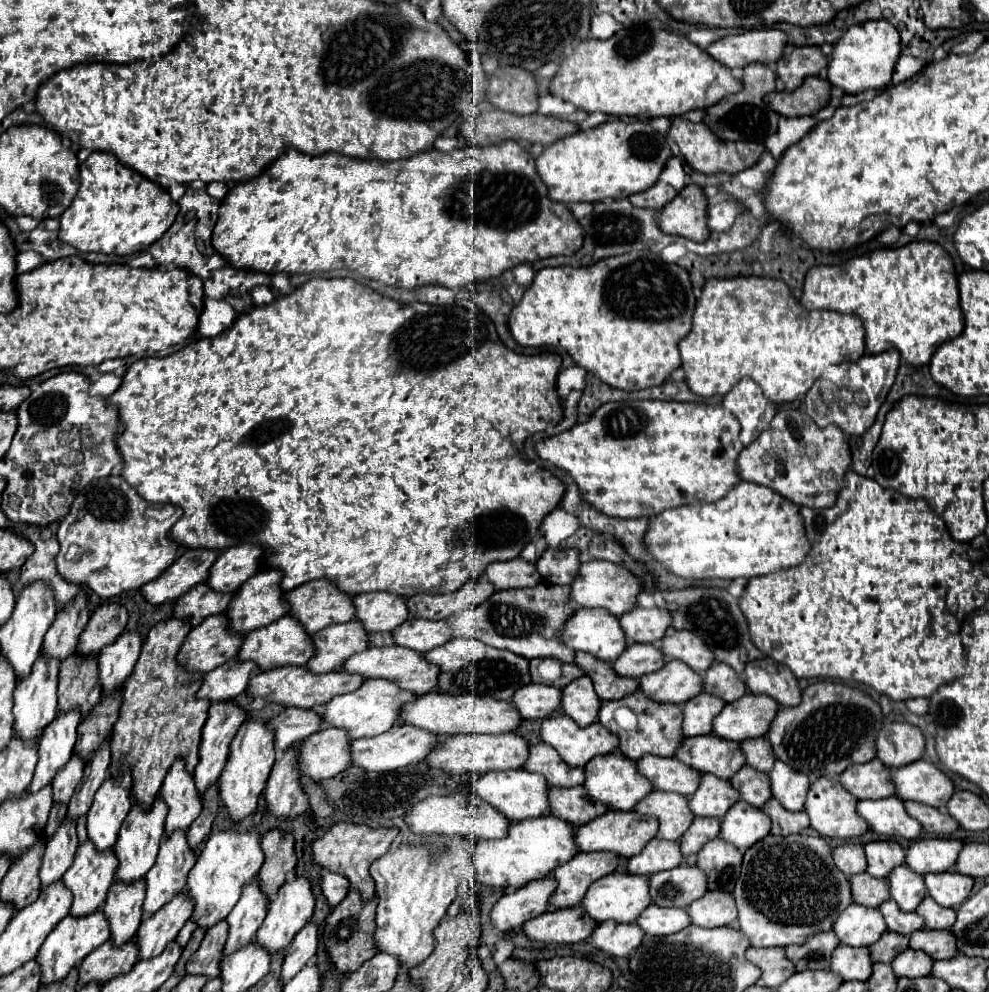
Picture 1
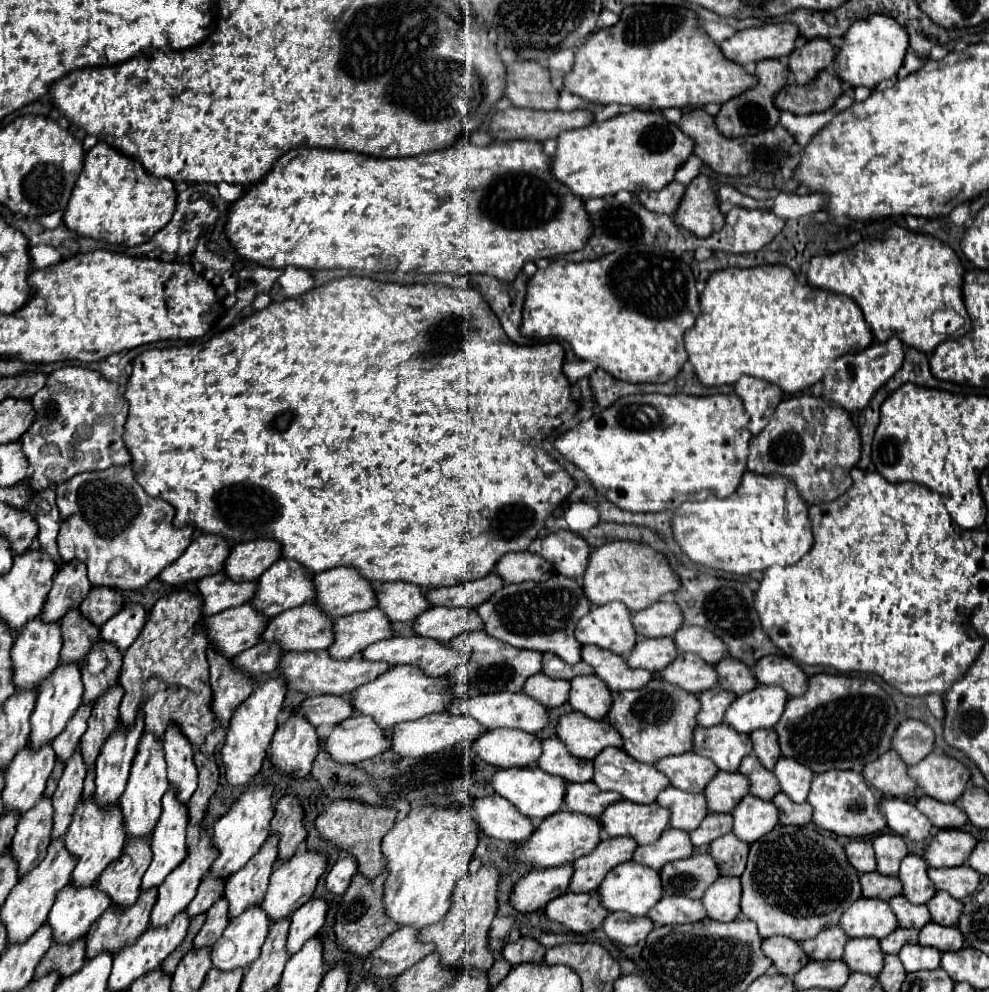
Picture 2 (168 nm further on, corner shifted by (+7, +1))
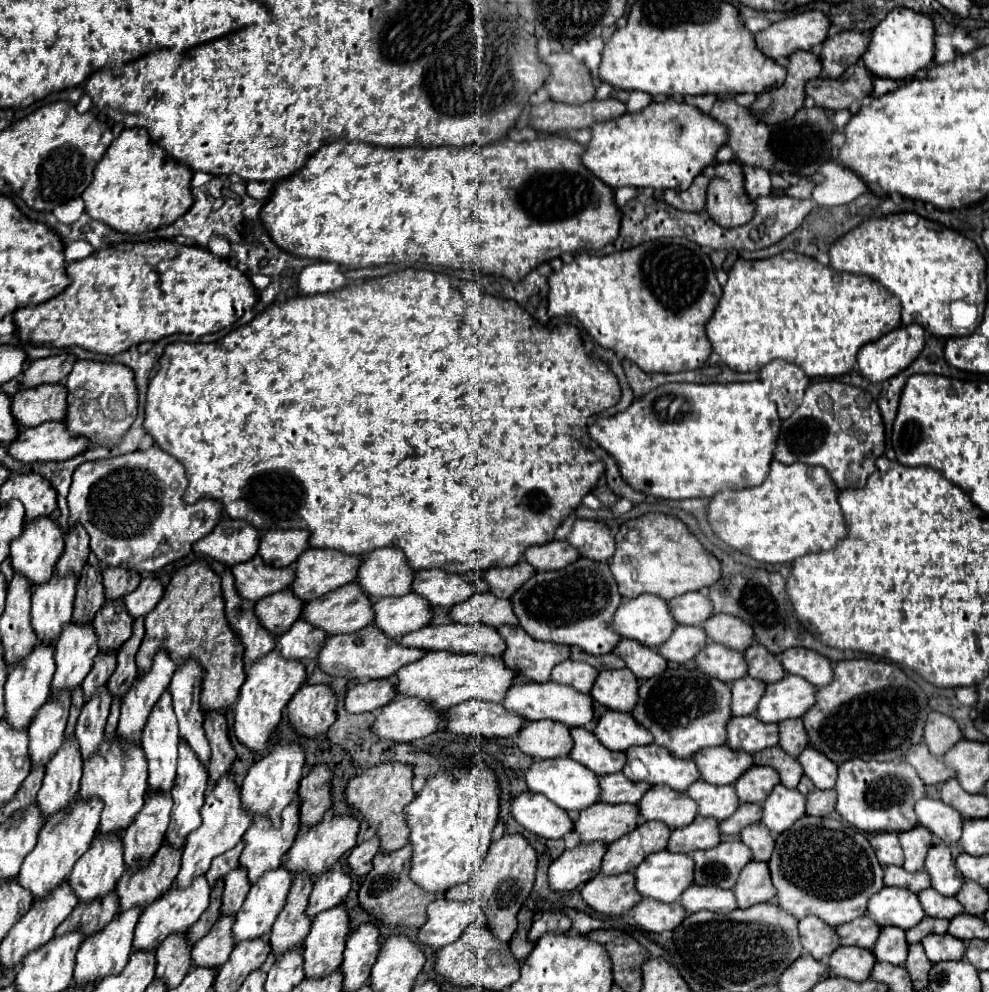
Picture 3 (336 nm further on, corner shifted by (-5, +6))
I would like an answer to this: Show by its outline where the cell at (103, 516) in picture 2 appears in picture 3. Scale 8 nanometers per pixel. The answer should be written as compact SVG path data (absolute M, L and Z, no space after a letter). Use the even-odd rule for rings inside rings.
M152 446L144 452L136 450L122 456L110 456L106 460L84 462L76 468L68 494L70 522L80 522L86 528L86 532L90 534L92 552L96 552L98 560L106 566L122 566L140 574L150 574L174 560L188 556L192 544L208 536L220 520L222 504L212 498L202 498L194 504L186 504L182 500L186 486L188 478L184 466L158 446Z

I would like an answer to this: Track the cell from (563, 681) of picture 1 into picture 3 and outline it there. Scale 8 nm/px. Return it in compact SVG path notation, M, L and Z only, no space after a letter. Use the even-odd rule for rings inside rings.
M572 648L572 660L582 660L588 662L590 666L596 666L598 670L610 670L610 668L624 668L624 660L616 654L604 654L604 656L592 656L582 652L582 648Z

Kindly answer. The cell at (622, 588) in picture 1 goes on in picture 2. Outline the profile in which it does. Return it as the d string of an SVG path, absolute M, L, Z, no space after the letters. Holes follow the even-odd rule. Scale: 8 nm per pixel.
M626 541L604 545L592 551L582 581L584 595L592 605L606 605L610 601L620 601L632 613L642 611L644 607L656 603L660 595L676 591L676 585L680 585L680 579L672 573L662 553L656 553L646 545L632 545Z

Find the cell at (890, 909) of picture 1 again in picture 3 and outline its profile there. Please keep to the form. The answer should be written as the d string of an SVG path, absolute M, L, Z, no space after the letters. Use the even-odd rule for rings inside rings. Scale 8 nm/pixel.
M928 888L924 892L918 892L918 898L926 910L928 916L940 916L940 918L948 918L952 920L954 916L964 912L964 906L956 900L956 898L948 898L938 894L934 888ZM934 912L954 912L954 914L934 914Z

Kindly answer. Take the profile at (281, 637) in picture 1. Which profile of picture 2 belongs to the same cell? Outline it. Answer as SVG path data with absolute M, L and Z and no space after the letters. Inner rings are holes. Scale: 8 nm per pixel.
M304 603L270 619L260 639L278 643L284 653L324 651L332 643L332 619L324 617L318 605Z

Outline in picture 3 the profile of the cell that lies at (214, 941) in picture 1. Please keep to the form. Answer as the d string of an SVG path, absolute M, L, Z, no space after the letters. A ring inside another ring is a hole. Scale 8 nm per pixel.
M236 866L228 876L224 876L224 896L222 896L222 914L236 914L244 902L244 896L250 890L250 880L244 866Z

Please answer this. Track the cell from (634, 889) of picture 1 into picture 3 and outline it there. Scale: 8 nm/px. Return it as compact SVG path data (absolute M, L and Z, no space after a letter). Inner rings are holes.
M668 850L646 856L636 868L636 888L646 898L660 902L676 902L680 894L692 886L694 860L688 854L674 854Z

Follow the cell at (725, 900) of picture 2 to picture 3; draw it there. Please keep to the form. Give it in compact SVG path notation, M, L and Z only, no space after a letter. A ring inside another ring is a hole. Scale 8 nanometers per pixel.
M756 860L750 862L740 874L734 886L734 894L740 908L750 908L760 902L772 902L776 898L776 888L772 886L768 864Z

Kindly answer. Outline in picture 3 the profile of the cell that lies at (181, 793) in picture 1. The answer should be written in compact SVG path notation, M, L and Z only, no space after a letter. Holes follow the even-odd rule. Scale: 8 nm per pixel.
M188 658L174 672L168 690L174 698L174 710L180 724L180 736L190 744L190 748L198 754L198 758L206 764L210 760L210 746L204 734L204 712L200 708L200 680L204 676L204 668Z

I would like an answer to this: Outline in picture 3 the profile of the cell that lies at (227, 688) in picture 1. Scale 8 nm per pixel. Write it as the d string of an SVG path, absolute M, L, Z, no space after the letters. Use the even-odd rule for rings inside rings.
M298 620L290 632L278 636L278 650L284 658L298 658L298 660L316 660L320 650L324 648L324 640L328 634L322 628L306 624Z

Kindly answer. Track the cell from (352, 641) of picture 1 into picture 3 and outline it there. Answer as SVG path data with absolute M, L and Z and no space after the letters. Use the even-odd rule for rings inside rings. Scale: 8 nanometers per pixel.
M416 592L380 598L374 602L374 612L374 624L384 628L384 634L392 638L402 638L412 630L420 630L432 618L432 606Z

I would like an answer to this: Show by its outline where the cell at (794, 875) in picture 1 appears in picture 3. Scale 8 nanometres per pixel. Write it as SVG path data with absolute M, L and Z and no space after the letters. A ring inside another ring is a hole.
M804 816L790 830L782 832L776 838L776 848L768 862L768 868L772 874L772 882L778 890L778 904L786 912L792 912L792 916L798 916L798 920L802 920L808 914L814 914L820 916L830 926L838 926L864 916L870 896L884 888L882 880L884 872L876 858L876 852L868 842L868 836L834 816L824 818Z

